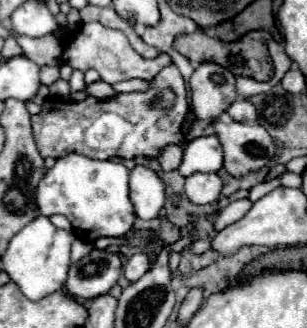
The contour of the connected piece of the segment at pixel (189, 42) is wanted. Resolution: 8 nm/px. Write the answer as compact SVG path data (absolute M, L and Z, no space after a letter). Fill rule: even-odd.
M197 29L195 33L177 37L175 43L173 43L173 47L183 57L187 57L193 63L211 61L211 63L223 65L225 69L231 69L231 73L235 73L237 77L239 75L247 75L247 77L253 77L255 81L269 81L273 77L273 63L271 63L271 57L267 53L267 43L265 43L267 41L267 35L269 35L267 31L251 31L243 39L235 41L235 43L223 43L219 39L209 37L205 31Z

